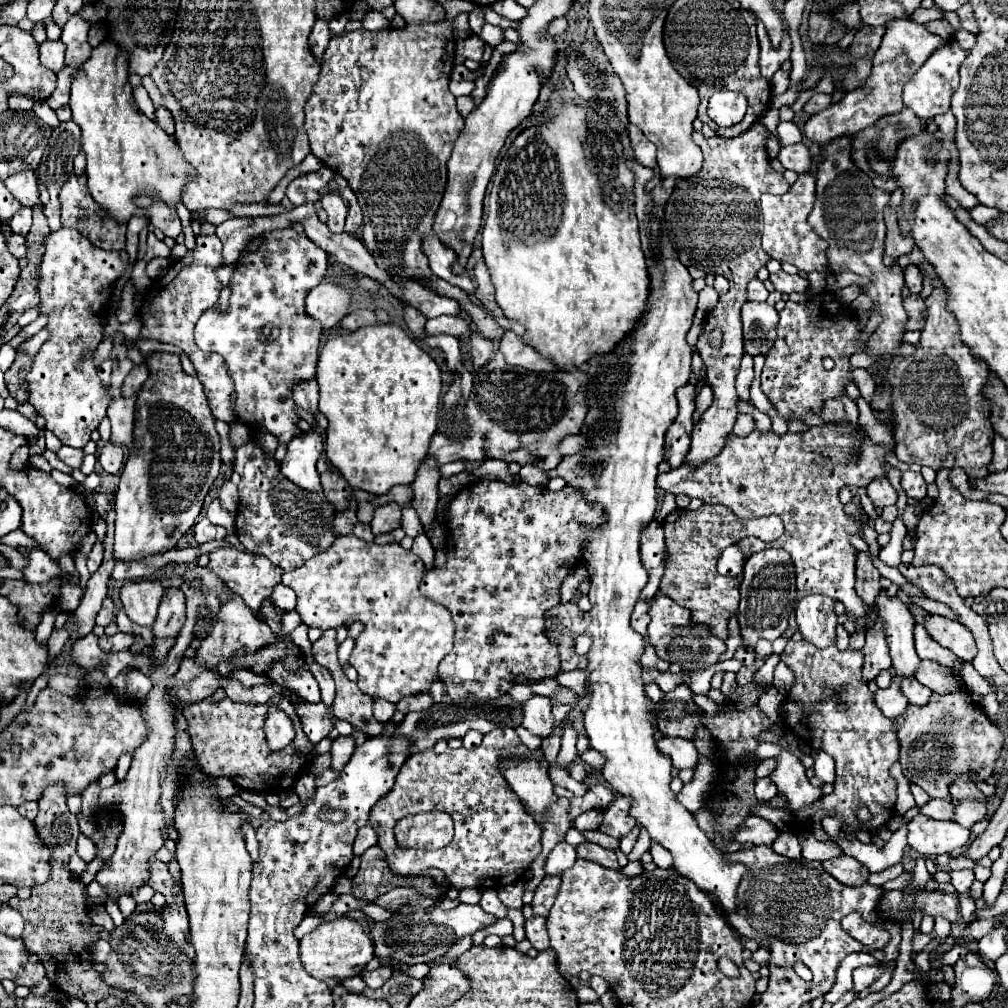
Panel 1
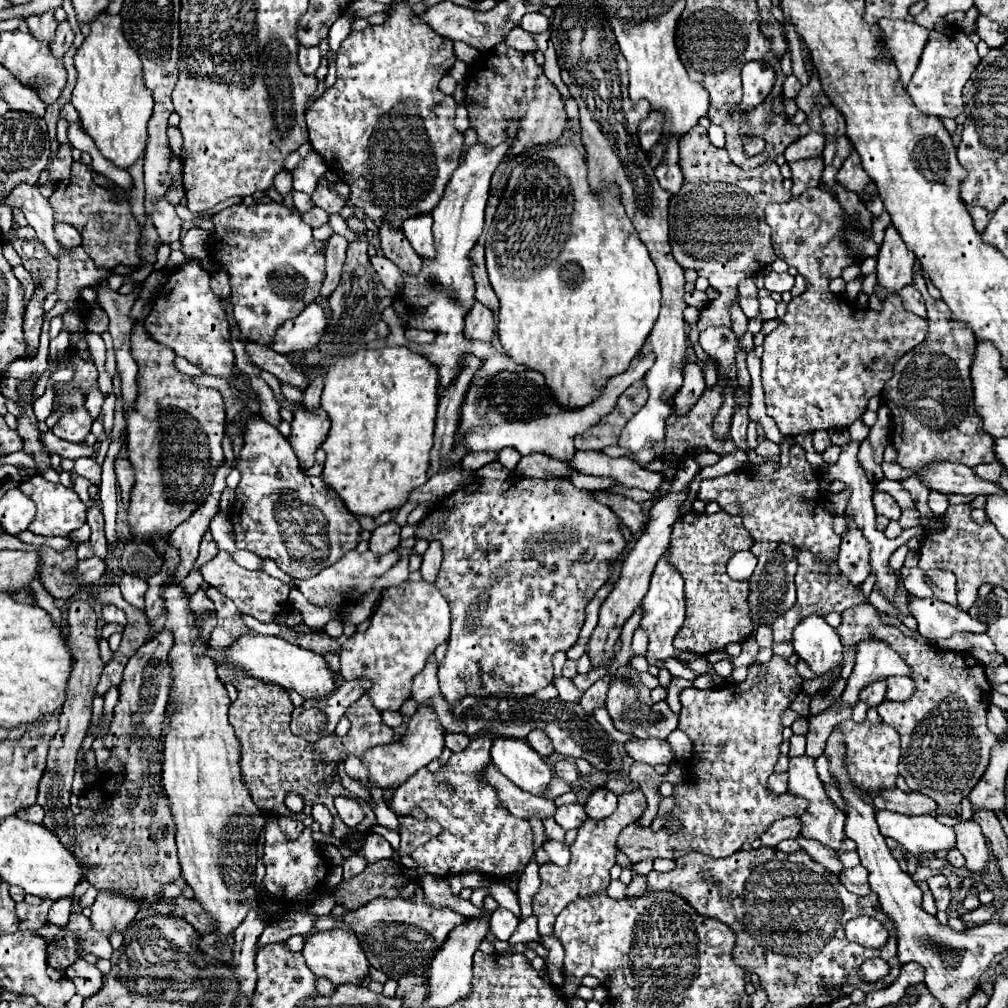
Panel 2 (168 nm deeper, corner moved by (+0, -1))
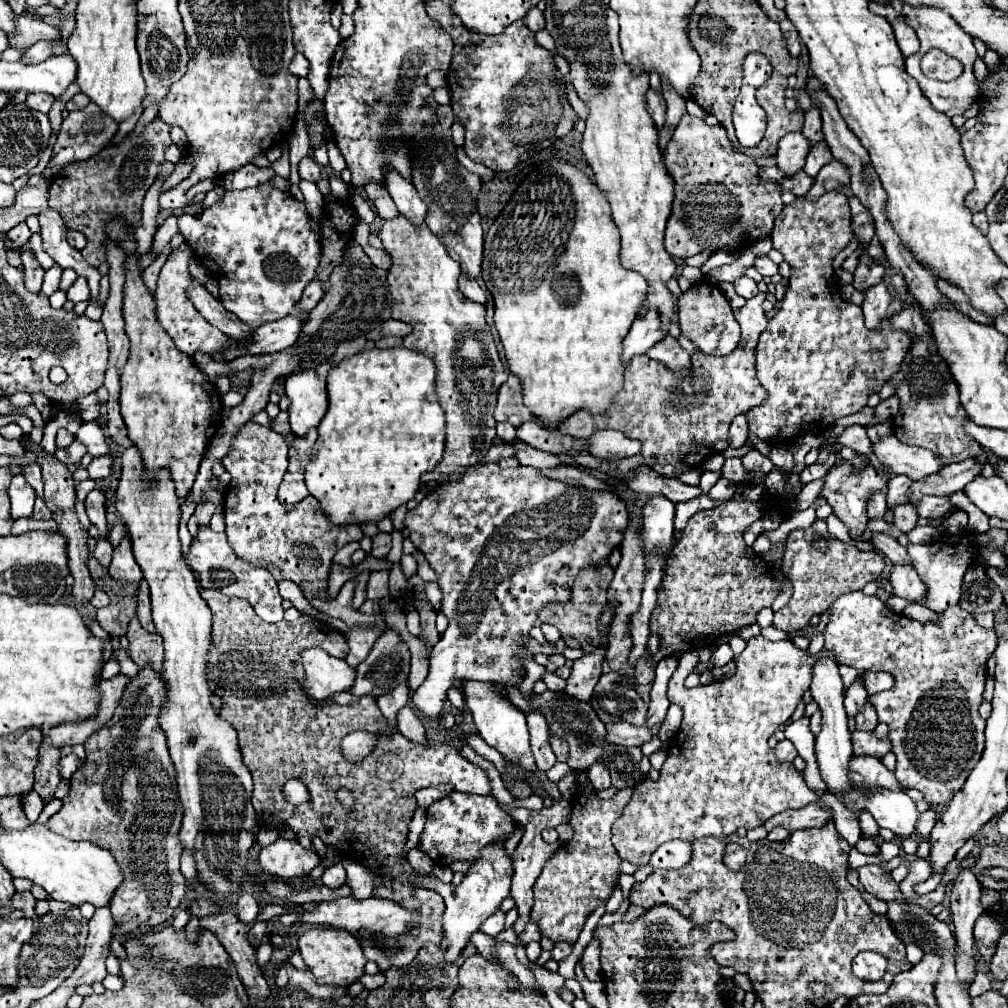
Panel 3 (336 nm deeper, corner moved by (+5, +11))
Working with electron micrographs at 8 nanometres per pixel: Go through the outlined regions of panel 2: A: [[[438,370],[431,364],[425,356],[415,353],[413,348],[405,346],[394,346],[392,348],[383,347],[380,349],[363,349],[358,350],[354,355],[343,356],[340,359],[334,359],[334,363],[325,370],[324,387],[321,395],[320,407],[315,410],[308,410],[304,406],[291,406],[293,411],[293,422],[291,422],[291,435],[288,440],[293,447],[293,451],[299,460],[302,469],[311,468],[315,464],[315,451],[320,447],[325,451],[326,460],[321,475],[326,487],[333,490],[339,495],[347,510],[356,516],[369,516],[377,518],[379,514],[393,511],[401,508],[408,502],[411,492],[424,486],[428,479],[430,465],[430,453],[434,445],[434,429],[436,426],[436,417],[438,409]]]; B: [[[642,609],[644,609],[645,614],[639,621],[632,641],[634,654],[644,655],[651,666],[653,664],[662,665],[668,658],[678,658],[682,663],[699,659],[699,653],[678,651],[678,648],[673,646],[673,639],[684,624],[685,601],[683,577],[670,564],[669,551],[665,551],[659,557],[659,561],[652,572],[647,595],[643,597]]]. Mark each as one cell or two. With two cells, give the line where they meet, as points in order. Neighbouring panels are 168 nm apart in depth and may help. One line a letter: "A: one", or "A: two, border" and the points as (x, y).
A: two, border (319, 407), (329, 418), (329, 429), (320, 447)
B: two, border (637, 627), (640, 627), (647, 634), (647, 645), (644, 654)

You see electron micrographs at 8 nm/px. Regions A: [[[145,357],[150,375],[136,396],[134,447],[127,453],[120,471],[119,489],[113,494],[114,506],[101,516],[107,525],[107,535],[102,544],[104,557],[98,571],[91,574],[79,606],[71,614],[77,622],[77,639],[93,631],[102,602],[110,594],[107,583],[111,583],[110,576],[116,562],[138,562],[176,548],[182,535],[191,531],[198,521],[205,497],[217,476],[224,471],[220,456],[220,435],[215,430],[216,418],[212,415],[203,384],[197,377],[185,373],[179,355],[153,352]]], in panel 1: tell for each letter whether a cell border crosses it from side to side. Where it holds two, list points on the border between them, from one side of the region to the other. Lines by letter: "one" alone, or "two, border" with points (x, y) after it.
A: two, border (113, 507), (115, 516), (112, 524), (112, 557), (116, 561)

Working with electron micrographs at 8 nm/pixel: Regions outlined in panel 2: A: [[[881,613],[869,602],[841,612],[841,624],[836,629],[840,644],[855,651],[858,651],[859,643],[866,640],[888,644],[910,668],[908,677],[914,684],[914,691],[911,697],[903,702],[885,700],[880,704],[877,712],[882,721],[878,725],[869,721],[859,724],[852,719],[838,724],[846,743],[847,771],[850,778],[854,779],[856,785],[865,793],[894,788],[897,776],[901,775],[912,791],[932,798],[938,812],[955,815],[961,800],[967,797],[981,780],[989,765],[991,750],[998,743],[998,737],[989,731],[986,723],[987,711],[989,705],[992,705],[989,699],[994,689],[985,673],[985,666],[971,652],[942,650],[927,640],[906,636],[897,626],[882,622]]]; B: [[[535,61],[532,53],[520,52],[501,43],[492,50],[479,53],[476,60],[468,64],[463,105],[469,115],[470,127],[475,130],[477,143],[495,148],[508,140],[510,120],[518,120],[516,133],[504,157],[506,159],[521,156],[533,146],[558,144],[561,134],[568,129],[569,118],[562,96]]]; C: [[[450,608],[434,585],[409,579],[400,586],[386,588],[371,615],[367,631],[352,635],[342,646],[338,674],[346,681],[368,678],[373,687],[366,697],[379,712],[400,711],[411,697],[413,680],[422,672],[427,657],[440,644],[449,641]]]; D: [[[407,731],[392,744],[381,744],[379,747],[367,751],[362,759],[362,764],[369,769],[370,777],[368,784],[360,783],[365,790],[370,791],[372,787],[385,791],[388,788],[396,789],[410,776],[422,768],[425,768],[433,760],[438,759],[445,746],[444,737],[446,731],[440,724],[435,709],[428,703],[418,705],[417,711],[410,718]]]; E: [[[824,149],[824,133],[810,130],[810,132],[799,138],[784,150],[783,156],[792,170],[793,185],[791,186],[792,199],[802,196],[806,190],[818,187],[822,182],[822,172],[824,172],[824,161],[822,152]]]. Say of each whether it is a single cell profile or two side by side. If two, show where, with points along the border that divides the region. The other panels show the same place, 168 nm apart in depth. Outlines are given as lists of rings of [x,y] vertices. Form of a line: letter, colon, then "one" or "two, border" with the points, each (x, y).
A: two, border (881, 721), (890, 725), (898, 734), (899, 763), (897, 768), (899, 774)
B: one
C: one
D: one
E: two, border (821, 156), (799, 159), (788, 163)

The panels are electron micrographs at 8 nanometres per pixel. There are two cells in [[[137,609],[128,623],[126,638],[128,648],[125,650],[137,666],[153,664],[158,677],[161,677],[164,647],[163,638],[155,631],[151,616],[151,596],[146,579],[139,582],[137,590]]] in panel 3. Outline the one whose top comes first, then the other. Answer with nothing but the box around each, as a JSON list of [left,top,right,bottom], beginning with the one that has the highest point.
[[135,579,155,632],[125,613,164,677]]

